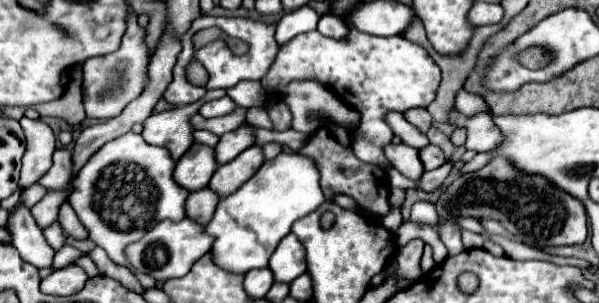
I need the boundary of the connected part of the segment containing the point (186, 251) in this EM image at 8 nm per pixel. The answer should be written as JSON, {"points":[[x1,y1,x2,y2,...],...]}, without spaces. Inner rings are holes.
{"points":[[184,218,180,222,164,220,158,226,154,226,150,232,146,232,146,236,142,240,130,244,126,254,128,254,130,264,136,270,154,276,158,282,164,282,168,278,182,278,184,274,188,274,192,264,200,256,204,256,206,252,212,250,212,244,214,244,214,238,208,236,204,232,204,226,198,224,196,220,192,220,192,218]]}

